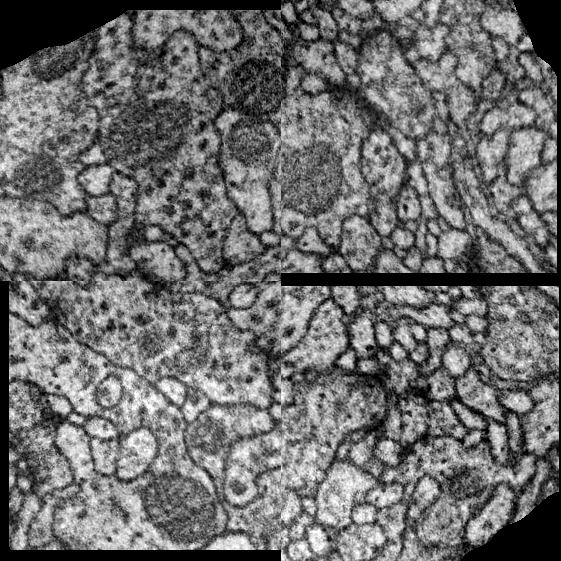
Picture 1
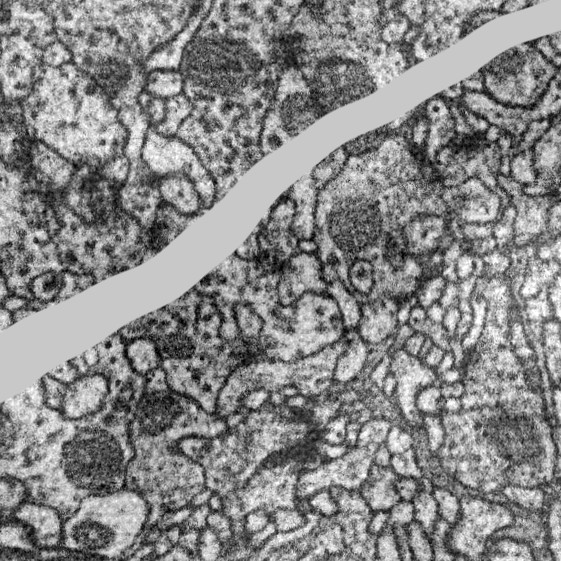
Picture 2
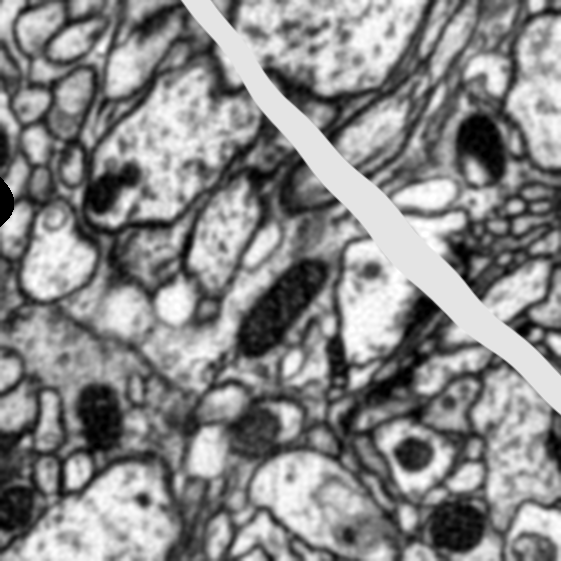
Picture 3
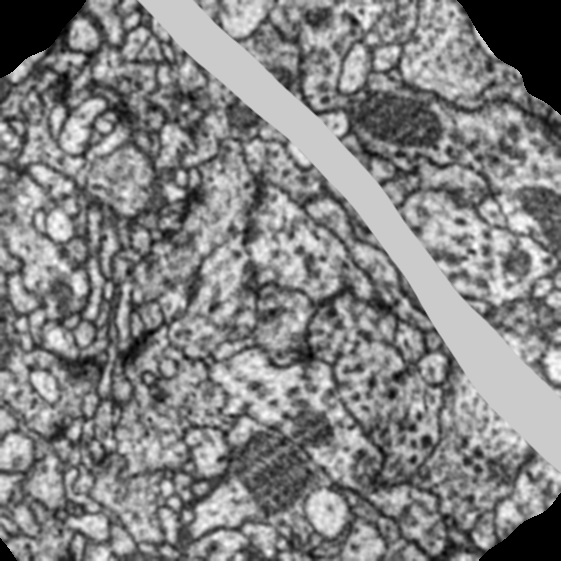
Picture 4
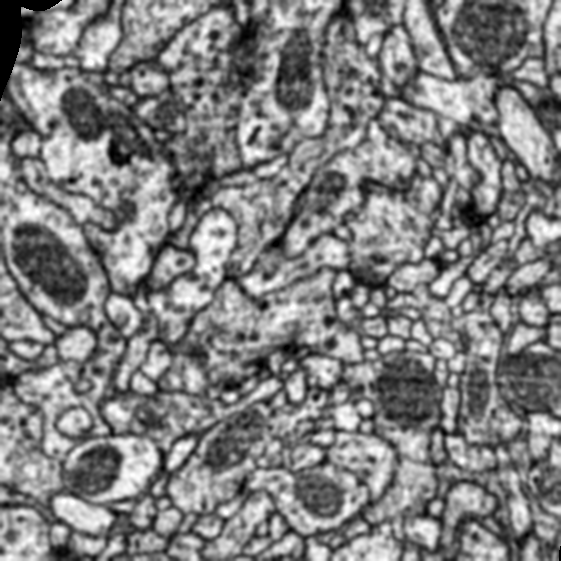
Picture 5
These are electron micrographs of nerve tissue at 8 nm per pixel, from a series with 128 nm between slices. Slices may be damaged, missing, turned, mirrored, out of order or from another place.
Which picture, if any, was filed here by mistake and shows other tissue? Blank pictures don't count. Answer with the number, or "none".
3

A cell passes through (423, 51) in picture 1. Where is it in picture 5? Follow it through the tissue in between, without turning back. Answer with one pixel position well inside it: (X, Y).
(545, 232)

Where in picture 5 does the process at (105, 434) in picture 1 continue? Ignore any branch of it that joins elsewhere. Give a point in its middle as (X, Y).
(27, 350)

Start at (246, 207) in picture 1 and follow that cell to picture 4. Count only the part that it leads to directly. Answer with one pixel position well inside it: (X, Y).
(292, 398)

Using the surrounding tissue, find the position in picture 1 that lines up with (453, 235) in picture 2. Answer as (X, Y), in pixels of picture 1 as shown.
(401, 146)

